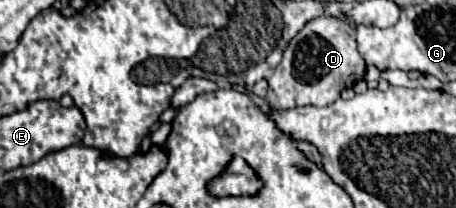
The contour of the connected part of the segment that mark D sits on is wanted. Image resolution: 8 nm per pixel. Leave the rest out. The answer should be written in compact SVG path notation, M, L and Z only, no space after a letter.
M335 17L311 19L283 51L283 61L269 77L267 101L275 109L291 109L299 105L325 107L341 97L341 91L353 87L365 77L365 61L357 51L355 29L347 21Z

